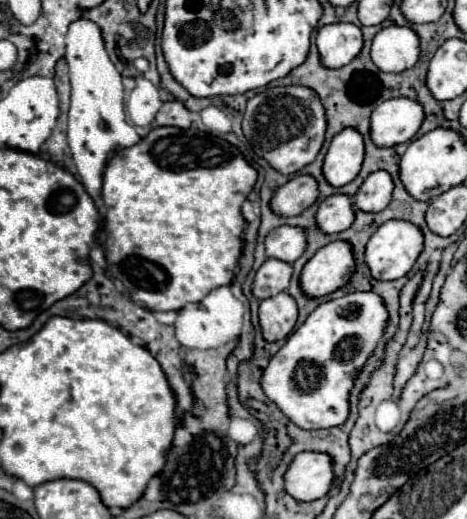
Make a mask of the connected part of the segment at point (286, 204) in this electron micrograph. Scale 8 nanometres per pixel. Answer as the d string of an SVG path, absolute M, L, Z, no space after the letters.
M297 175L275 191L275 197L271 199L271 207L275 213L283 217L291 217L311 207L317 201L317 197L319 197L317 179L311 175Z

